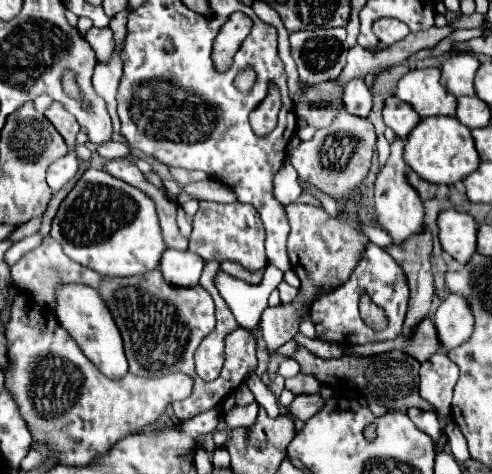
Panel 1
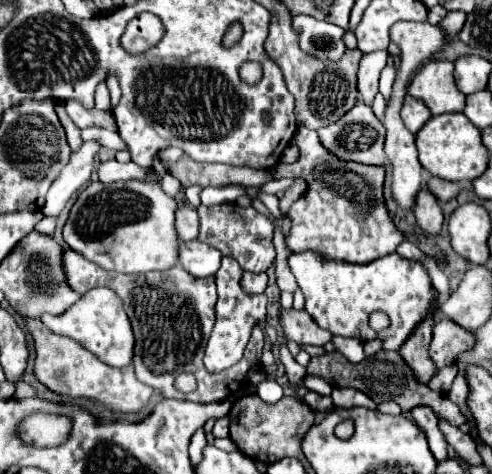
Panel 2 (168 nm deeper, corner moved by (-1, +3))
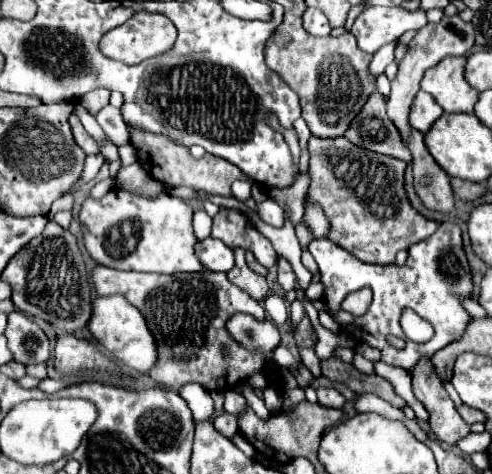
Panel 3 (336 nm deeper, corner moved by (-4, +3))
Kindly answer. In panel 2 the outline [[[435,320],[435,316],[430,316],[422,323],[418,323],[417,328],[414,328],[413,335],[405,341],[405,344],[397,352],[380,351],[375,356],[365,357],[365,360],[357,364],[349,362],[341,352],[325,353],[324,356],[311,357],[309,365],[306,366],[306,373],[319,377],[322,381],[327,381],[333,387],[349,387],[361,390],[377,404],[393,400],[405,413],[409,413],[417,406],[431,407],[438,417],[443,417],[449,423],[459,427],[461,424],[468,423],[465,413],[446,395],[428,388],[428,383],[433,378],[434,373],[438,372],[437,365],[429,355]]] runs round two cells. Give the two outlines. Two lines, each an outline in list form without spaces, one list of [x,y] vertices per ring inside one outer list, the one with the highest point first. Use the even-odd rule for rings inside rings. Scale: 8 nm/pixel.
[[[435,316],[428,317],[427,320],[418,323],[414,328],[413,335],[399,349],[399,354],[405,363],[412,368],[412,372],[417,381],[423,385],[428,385],[434,373],[438,372],[437,365],[431,360],[429,348],[433,339],[432,328]]]
[[[380,351],[375,356],[365,357],[364,359],[361,363],[352,364],[341,352],[325,353],[324,356],[311,357],[309,365],[306,366],[306,373],[319,377],[322,381],[327,381],[333,387],[349,387],[361,390],[377,404],[381,404],[386,400],[393,400],[393,402],[399,404],[405,413],[409,413],[417,406],[424,405],[433,408],[438,417],[445,418],[457,427],[468,423],[467,416],[461,408],[458,408],[457,404],[449,400],[446,395],[435,392],[428,388],[428,385],[423,385],[420,381],[417,381],[412,368],[409,368],[409,365],[405,363],[399,351]]]

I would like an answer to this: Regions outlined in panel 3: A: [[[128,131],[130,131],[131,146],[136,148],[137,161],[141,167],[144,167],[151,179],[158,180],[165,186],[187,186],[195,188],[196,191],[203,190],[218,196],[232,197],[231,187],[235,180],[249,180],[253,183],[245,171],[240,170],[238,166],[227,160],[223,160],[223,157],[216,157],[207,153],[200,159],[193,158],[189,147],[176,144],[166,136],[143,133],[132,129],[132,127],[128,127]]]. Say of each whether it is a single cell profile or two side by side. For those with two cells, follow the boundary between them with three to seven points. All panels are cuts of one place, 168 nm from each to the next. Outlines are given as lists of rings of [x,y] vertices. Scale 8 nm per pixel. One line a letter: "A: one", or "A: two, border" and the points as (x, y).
A: one

